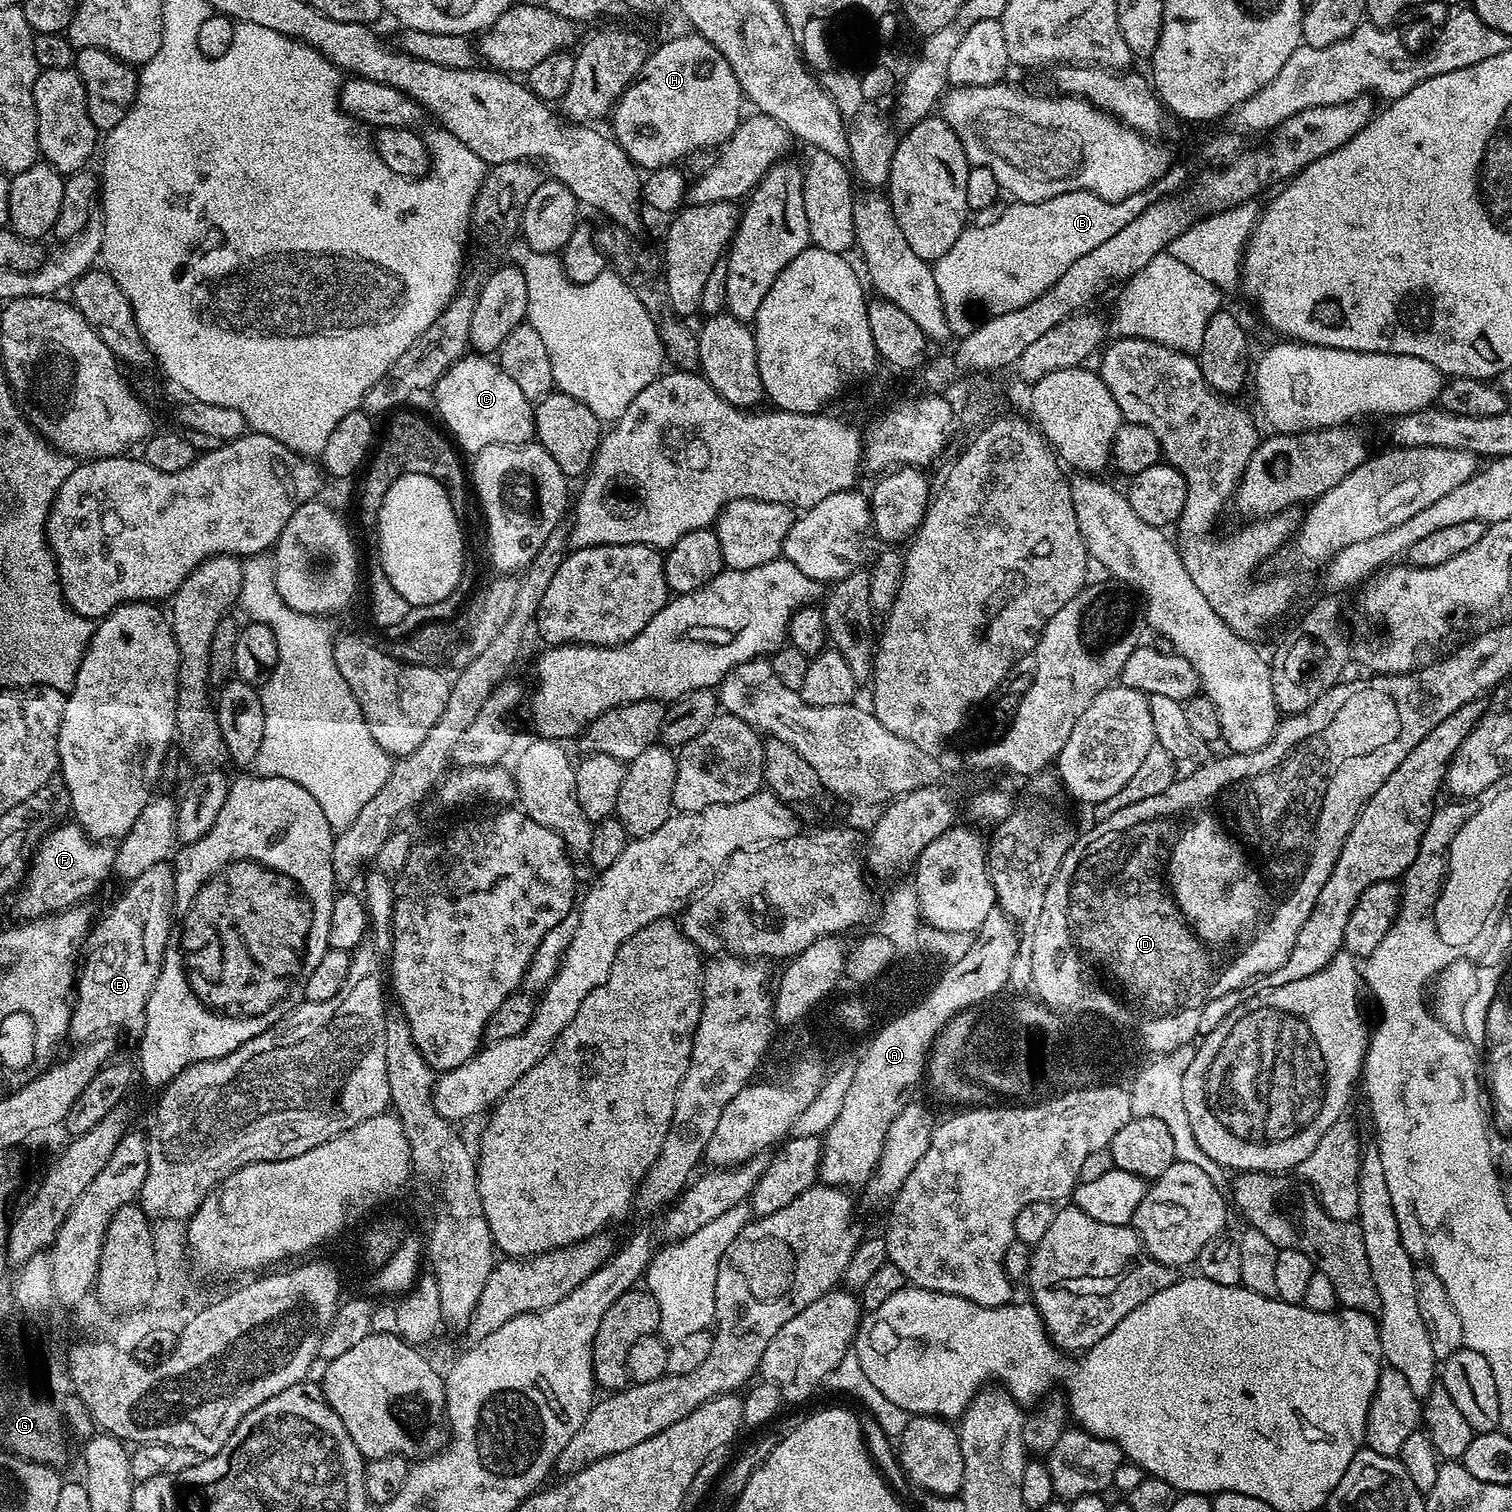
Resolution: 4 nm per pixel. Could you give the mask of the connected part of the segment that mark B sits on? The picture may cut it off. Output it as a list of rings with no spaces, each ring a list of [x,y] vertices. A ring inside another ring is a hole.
[[[1067,192],[1037,204],[1009,203],[1002,218],[998,218],[994,226],[965,227],[958,242],[954,242],[954,246],[950,246],[950,250],[946,250],[946,254],[942,254],[942,258],[932,264],[934,282],[938,282],[938,294],[944,303],[949,329],[953,333],[960,332],[959,334],[972,331],[974,324],[973,321],[968,321],[968,304],[977,304],[978,307],[985,308],[985,313],[997,316],[1034,302],[1048,288],[1052,288],[1066,269],[1078,258],[1082,258],[1082,254],[1090,254],[1090,250],[1102,246],[1108,238],[1114,238],[1114,234],[1118,234],[1143,212],[1146,207],[1144,199],[1143,195],[1139,195],[1109,202],[1099,200],[1089,192]]]

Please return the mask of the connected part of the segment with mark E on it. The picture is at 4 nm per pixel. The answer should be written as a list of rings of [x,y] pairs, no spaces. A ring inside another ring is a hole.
[[[165,862],[150,866],[136,880],[127,885],[128,888],[116,900],[116,905],[95,921],[94,927],[88,933],[86,947],[82,952],[82,963],[74,981],[74,999],[72,1005],[72,1020],[68,1023],[71,1039],[76,1042],[87,1042],[103,1037],[111,1028],[124,1024],[141,1015],[154,990],[154,982],[160,973],[162,958],[166,950],[168,935],[172,929],[172,899],[174,898],[173,865]]]

